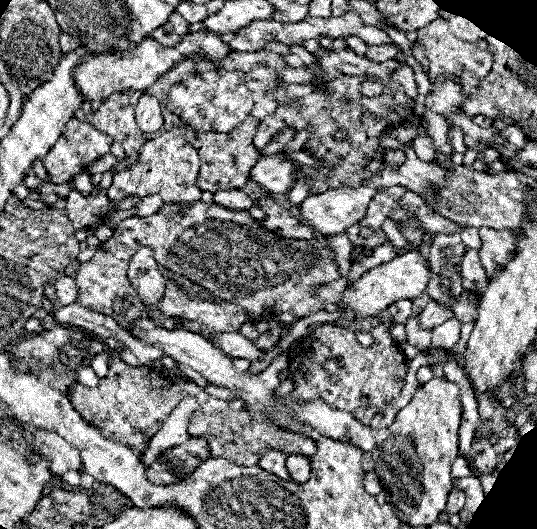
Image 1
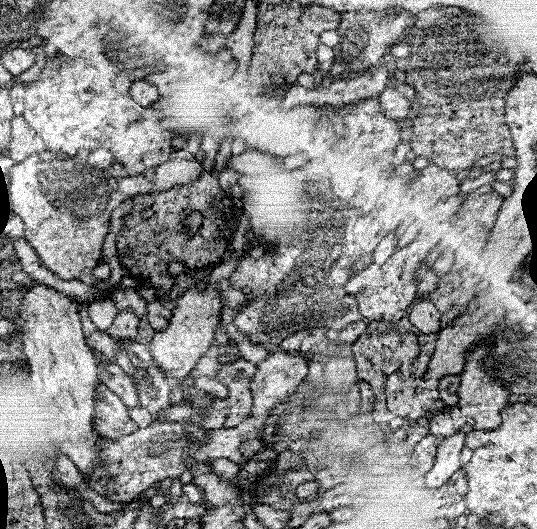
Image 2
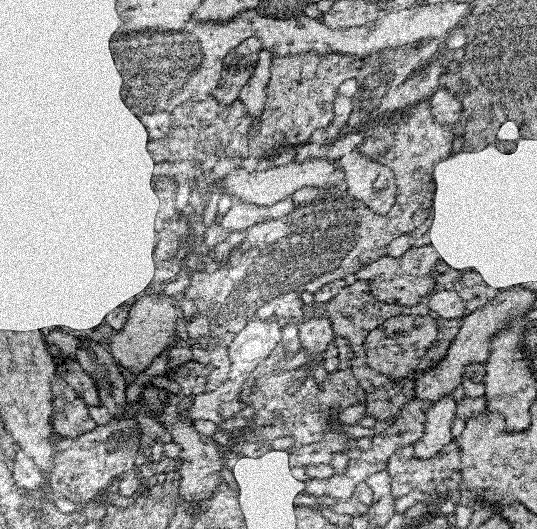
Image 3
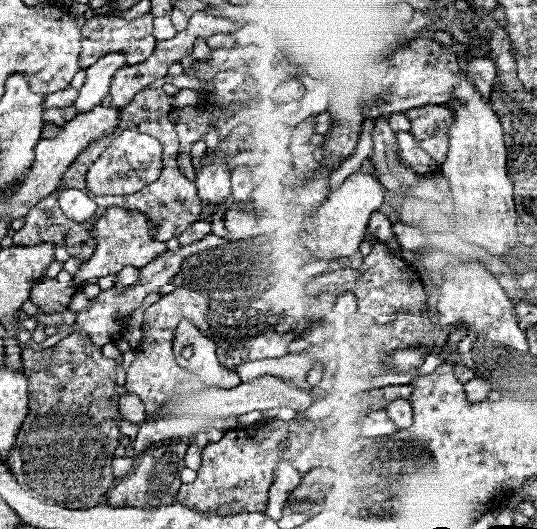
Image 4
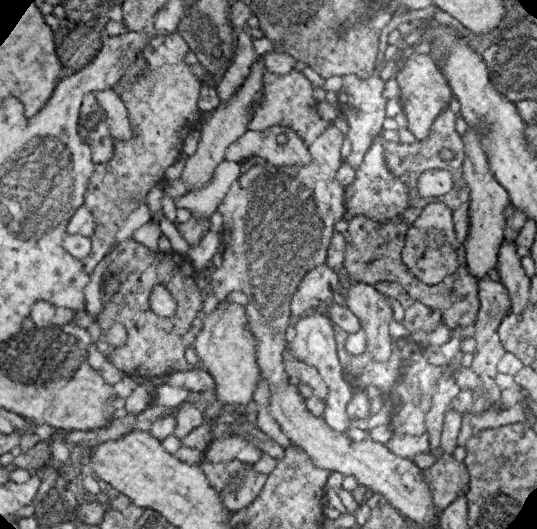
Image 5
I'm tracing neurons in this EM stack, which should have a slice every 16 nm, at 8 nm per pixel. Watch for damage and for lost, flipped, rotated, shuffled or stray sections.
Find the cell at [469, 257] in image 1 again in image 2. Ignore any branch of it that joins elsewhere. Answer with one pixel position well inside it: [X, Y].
[113, 375]

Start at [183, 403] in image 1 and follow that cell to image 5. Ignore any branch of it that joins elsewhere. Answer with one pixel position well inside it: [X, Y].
[118, 119]

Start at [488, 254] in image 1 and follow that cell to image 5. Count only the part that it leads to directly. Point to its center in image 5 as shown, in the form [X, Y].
[240, 484]

